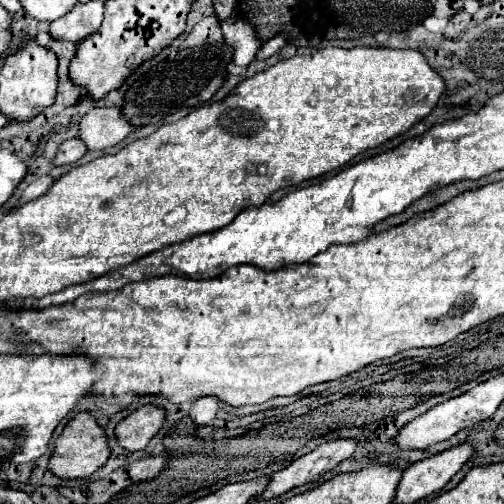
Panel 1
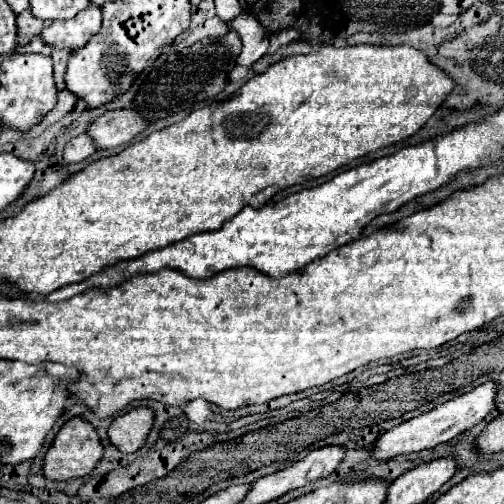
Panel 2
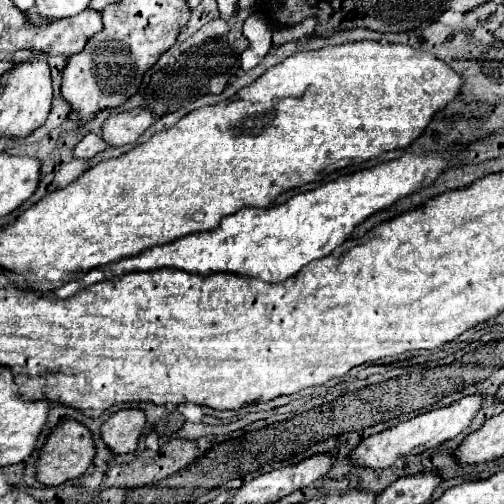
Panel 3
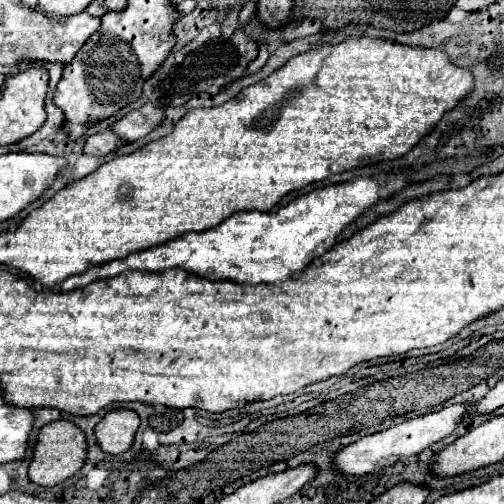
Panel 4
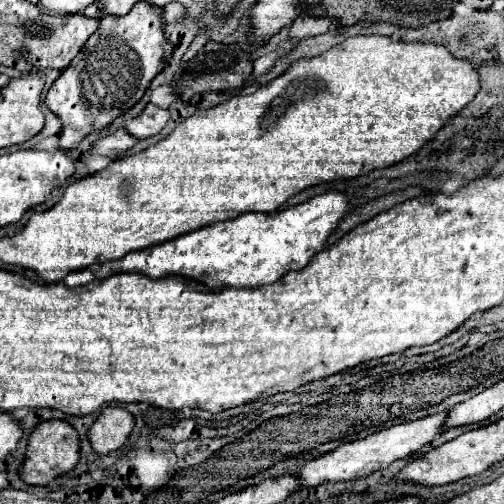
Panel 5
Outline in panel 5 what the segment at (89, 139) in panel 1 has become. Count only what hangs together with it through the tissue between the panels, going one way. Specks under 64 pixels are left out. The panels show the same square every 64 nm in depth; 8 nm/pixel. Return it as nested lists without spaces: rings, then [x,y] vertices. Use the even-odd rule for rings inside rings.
[[[148,104],[142,110],[142,114],[138,114],[136,118],[132,118],[124,124],[124,130],[128,130],[134,138],[148,138],[148,136],[158,134],[166,126],[168,120],[170,120],[170,114],[166,108]]]

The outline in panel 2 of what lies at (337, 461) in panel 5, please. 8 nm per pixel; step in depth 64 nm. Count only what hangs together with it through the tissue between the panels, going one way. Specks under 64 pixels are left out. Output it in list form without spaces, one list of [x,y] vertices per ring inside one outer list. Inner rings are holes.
[[[494,380],[484,382],[482,386],[470,390],[464,394],[464,398],[452,398],[450,404],[440,404],[430,412],[424,412],[392,430],[388,430],[386,434],[382,434],[376,442],[374,442],[374,456],[378,460],[390,460],[394,456],[400,454],[410,454],[410,452],[420,452],[424,448],[434,448],[442,442],[452,440],[454,436],[458,436],[460,432],[476,426],[480,420],[484,420],[494,408],[496,408],[496,394],[498,394],[498,384]]]

